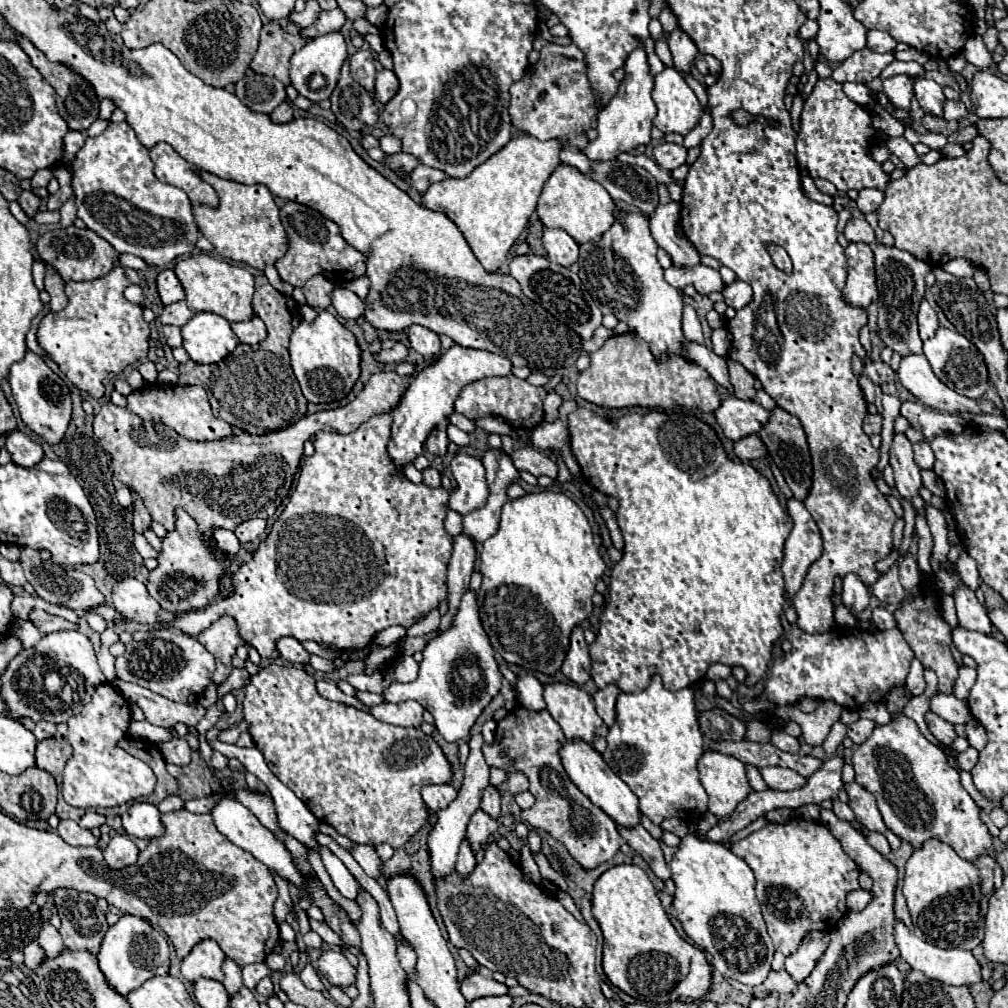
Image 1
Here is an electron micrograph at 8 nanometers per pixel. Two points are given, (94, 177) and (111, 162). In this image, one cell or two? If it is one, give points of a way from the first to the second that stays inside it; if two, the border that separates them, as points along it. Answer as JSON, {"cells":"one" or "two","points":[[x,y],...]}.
{"cells":"one","points":[[104,172]]}

